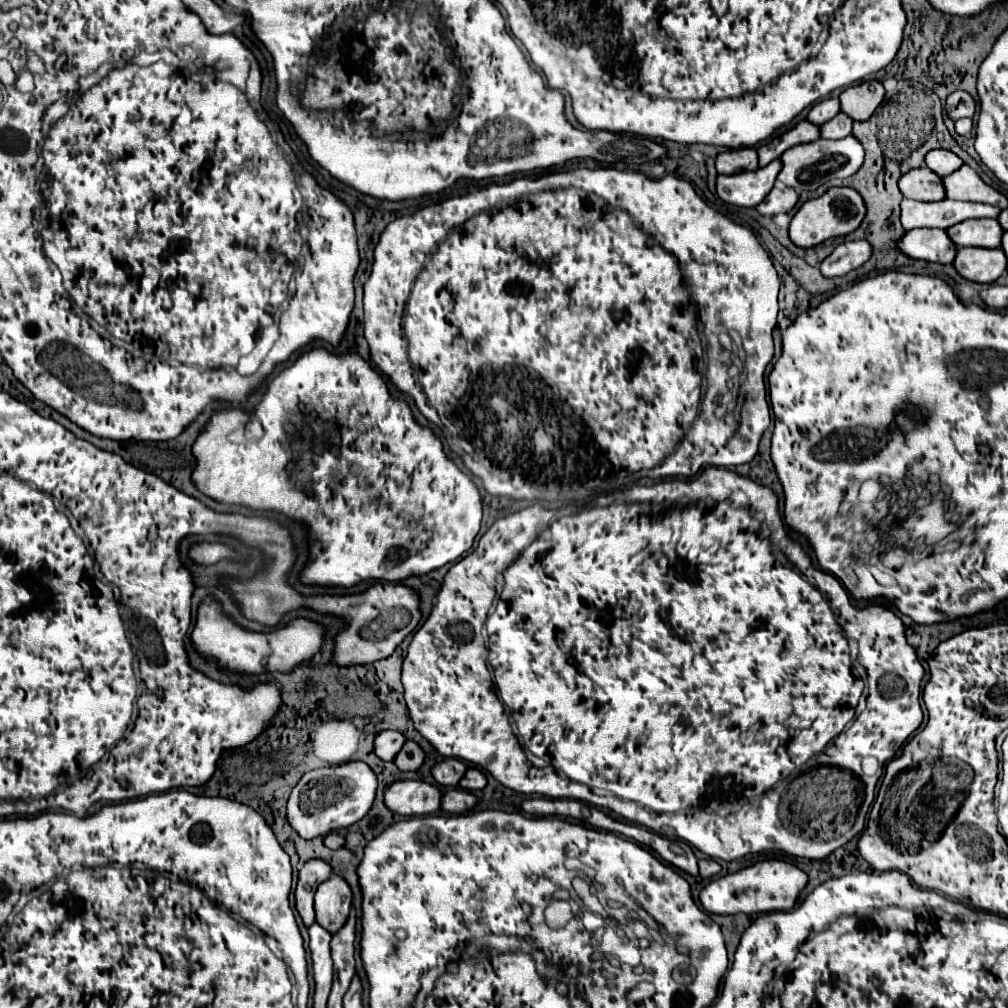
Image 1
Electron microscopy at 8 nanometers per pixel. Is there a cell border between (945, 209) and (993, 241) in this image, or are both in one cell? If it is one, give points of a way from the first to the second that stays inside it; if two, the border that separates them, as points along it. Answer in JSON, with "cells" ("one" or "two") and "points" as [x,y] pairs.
{"cells":"two","points":[[946,231],[947,229],[950,229],[950,226],[954,226],[954,224],[958,224],[958,222],[963,222],[969,219],[998,219]]}

